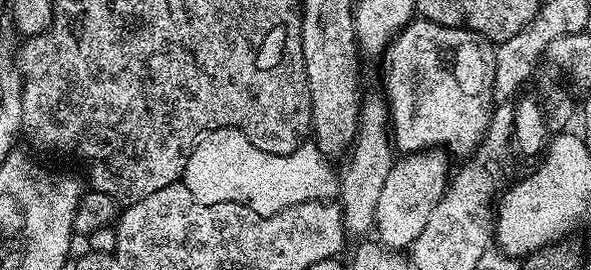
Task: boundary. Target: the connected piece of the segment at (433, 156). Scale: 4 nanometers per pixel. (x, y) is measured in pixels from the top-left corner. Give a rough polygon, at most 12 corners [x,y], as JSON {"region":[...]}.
{"region":[[440,149],[393,162],[375,211],[381,246],[409,248],[450,181]]}

